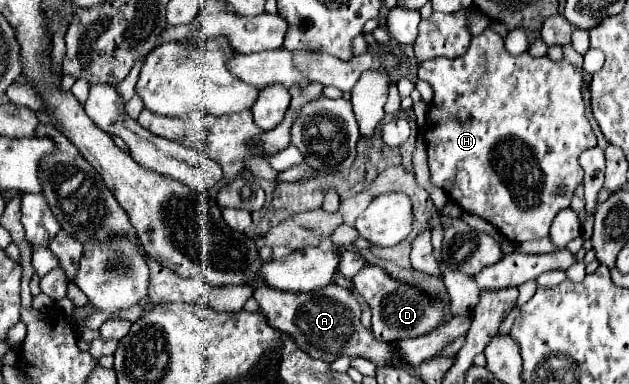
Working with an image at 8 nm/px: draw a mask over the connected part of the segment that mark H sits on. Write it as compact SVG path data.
M488 28L486 32L478 34L472 38L472 44L466 52L466 56L456 58L456 60L448 60L448 58L432 58L426 60L418 66L418 78L428 82L434 90L434 98L430 102L430 110L426 114L426 122L424 122L424 144L426 144L426 152L428 152L428 168L430 168L430 182L438 188L442 188L464 212L474 214L484 218L486 222L490 222L508 242L512 244L522 244L522 242L530 242L530 240L540 240L548 236L550 224L554 220L554 216L570 206L570 198L574 188L582 182L582 166L578 162L580 154L588 148L596 146L596 136L588 124L588 118L584 114L584 102L582 102L582 78L576 72L576 68L568 62L568 60L560 60L554 62L548 56L542 58L532 58L528 52L520 54L520 56L510 56L504 50L504 38L496 32L492 32L492 28Z

